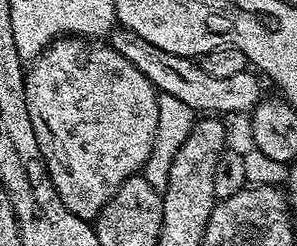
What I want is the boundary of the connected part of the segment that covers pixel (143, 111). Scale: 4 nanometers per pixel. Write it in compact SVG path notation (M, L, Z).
M59 36L25 71L28 120L32 120L32 132L36 132L52 184L68 212L87 220L97 219L116 188L143 169L157 132L158 91L136 64L128 64L120 52L98 42L86 36Z

